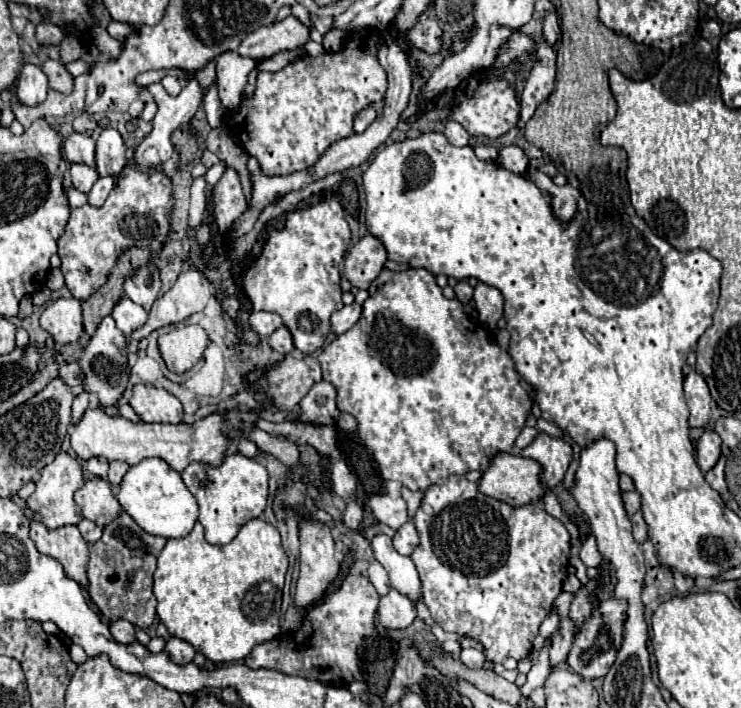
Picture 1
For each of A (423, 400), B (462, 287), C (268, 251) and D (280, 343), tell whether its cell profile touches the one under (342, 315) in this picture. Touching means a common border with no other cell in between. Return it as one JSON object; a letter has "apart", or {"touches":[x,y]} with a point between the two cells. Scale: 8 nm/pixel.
{"A":{"touches":[353,325]},"B":"apart","C":{"touches":[330,317]},"D":"apart"}

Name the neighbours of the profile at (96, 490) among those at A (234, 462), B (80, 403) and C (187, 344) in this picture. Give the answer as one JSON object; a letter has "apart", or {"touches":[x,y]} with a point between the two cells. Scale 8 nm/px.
{"A":"apart","B":"apart","C":"apart"}

